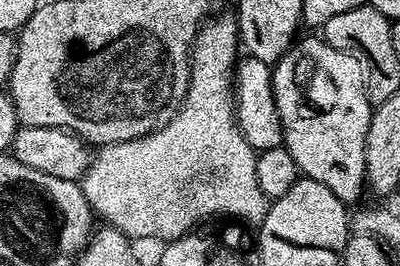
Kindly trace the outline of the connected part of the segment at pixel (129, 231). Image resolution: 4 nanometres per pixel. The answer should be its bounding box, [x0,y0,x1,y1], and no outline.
[83,16,270,243]

